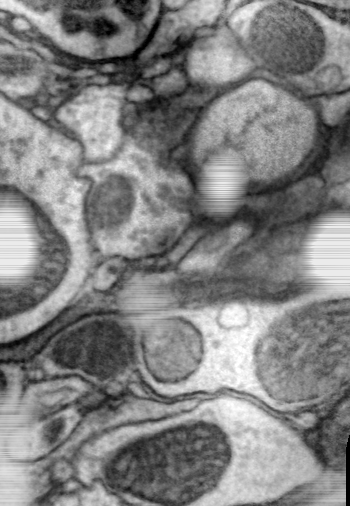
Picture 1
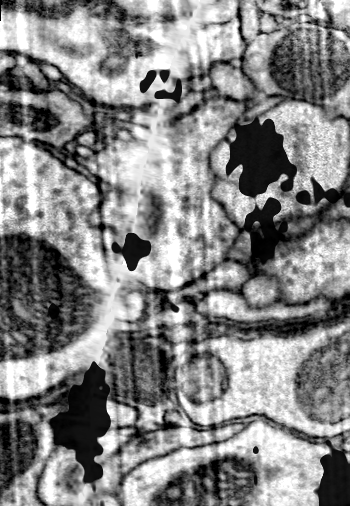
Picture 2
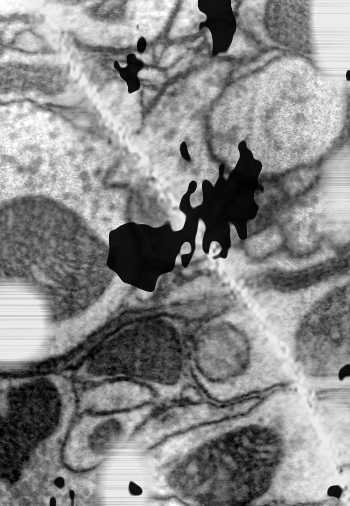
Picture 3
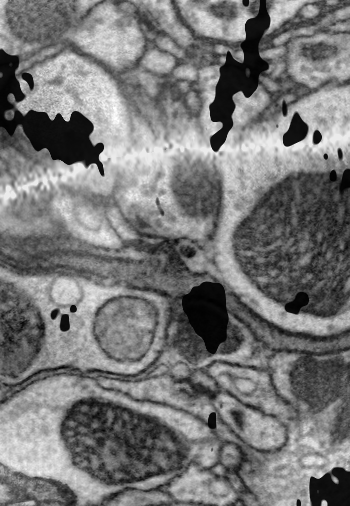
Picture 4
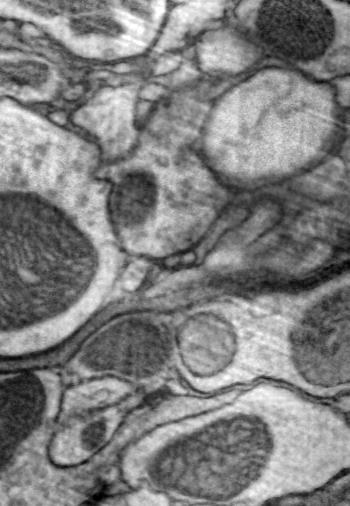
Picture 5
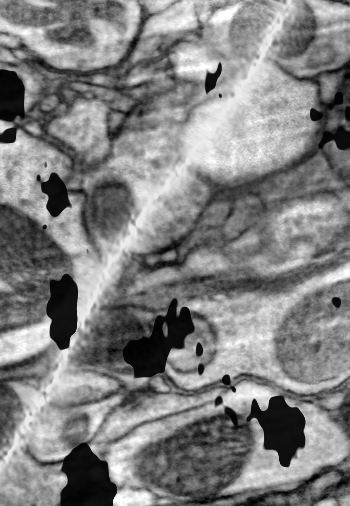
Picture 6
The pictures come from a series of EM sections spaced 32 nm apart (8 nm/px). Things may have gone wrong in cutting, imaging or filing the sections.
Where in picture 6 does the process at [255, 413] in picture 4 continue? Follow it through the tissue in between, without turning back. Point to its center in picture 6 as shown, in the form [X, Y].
[61, 435]

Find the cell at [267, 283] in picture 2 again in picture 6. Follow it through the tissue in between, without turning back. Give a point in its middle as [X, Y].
[252, 237]

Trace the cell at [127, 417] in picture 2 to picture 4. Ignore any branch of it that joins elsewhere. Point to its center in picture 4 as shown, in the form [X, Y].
[252, 388]

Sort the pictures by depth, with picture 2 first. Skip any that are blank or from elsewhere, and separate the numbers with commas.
2, 3, 6, 5, 1, 4

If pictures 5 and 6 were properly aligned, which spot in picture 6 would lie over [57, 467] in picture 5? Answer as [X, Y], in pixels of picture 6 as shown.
[38, 464]

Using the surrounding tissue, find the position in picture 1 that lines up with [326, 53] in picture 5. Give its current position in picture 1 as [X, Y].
[315, 70]

